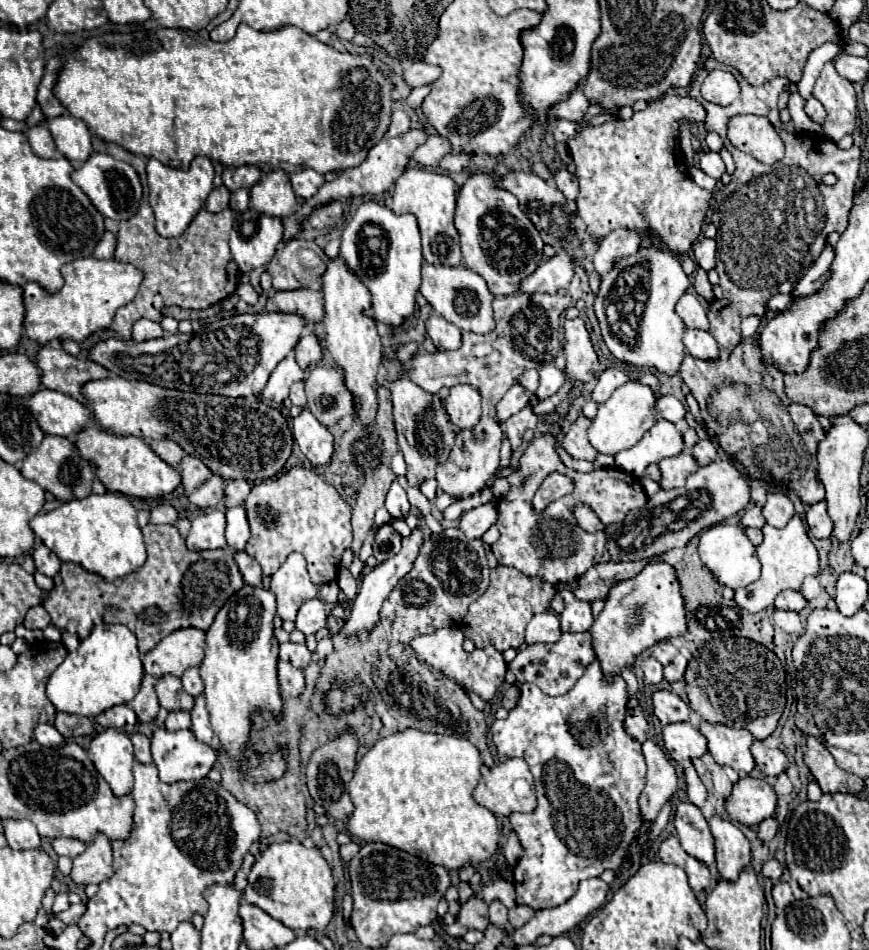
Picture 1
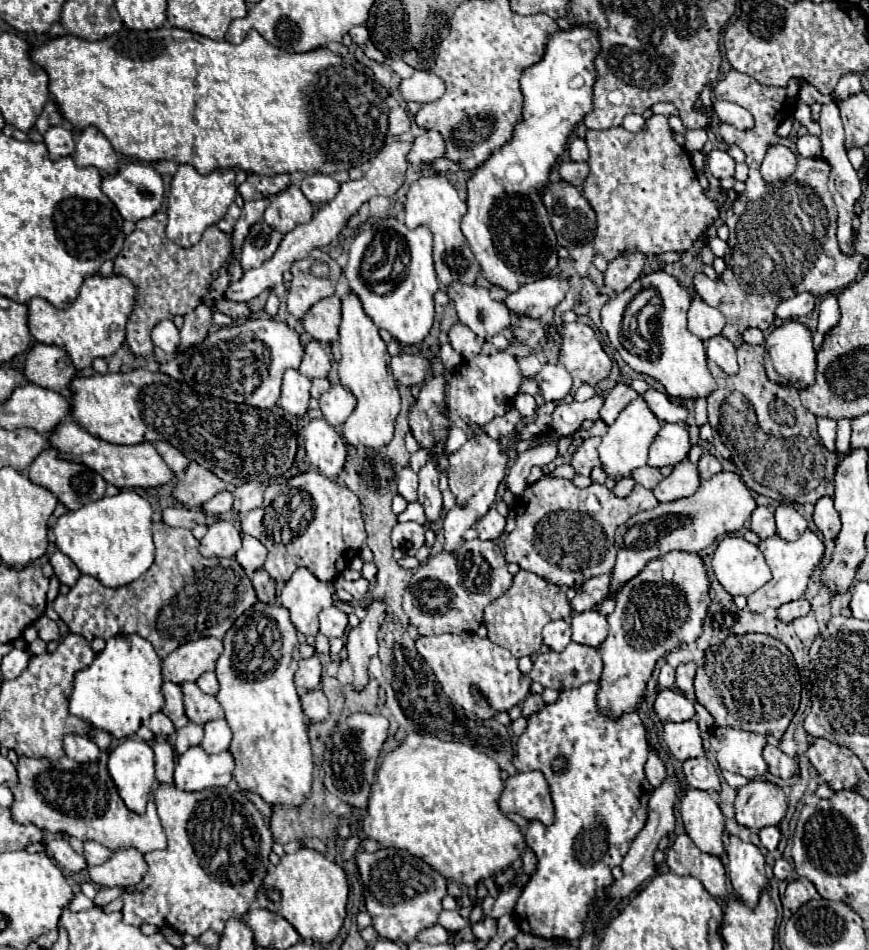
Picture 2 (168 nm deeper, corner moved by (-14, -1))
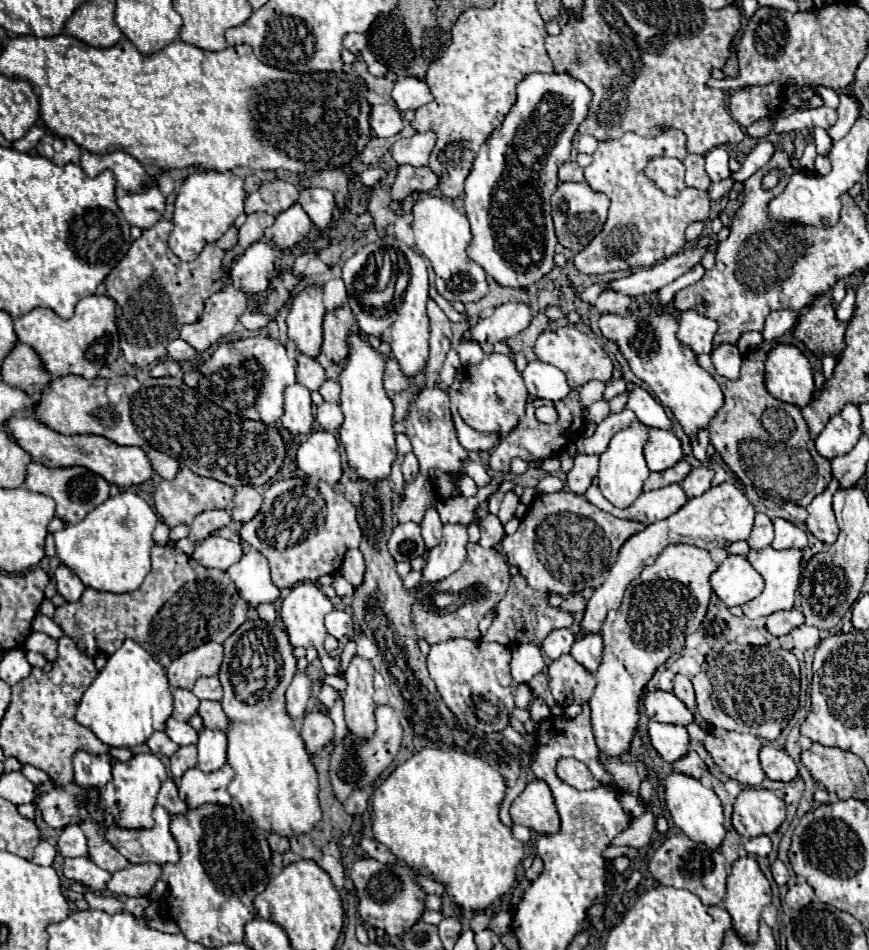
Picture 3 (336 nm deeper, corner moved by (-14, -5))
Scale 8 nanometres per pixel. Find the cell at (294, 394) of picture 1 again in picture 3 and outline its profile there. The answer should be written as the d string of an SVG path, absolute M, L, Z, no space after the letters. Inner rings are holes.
M326 380L326 382L320 386L320 394L324 396L326 402L334 402L334 404L338 404L338 402L340 402L338 380Z

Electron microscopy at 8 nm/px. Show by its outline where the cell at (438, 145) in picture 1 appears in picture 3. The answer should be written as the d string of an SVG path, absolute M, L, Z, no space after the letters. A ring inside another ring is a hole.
M424 132L424 134L414 134L412 138L402 138L396 140L392 146L392 158L396 160L398 166L410 164L410 166L426 166L428 156L436 144L434 132Z

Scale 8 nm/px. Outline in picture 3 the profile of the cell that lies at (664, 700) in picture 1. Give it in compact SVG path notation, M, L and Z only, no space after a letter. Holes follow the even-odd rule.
M664 690L646 692L644 708L646 708L648 718L656 720L656 722L686 726L694 720L694 716L686 708L686 704L682 700L678 700L672 692L664 692Z

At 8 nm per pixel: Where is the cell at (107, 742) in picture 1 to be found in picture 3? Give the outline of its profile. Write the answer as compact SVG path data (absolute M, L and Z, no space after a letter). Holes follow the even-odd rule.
M136 754L130 762L116 762L112 768L112 780L102 788L98 806L102 808L104 824L112 824L118 828L152 828L152 808L156 804L156 794L162 782L168 778L164 764L154 754Z

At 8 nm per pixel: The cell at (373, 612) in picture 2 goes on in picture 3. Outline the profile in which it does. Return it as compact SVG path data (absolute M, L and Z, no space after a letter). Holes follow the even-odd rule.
M354 656L344 678L348 688L342 694L344 700L344 720L348 732L358 740L368 740L374 734L374 686L372 686L374 668L370 660Z

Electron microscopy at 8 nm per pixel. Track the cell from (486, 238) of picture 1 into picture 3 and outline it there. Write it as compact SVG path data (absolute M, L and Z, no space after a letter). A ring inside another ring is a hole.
M528 74L518 84L518 98L506 114L502 126L494 130L478 150L472 170L464 186L464 208L472 228L472 244L468 256L478 262L500 286L528 288L554 268L556 234L550 216L550 196L558 186L558 166L570 158L572 138L578 124L588 114L592 100L590 88L568 74Z

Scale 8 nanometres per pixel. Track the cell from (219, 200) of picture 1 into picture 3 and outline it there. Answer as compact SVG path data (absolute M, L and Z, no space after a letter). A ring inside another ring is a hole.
M230 226L228 232L226 232L216 244L218 244L218 248L222 248L222 250L230 250L230 248L234 248L234 244L238 244L238 230L236 230L234 226Z

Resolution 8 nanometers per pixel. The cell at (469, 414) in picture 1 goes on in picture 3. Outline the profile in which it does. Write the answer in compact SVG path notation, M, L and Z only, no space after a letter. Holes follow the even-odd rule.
M496 352L488 354L480 364L458 372L456 388L450 388L448 392L456 392L456 408L470 428L496 434L508 434L516 428L518 420L524 416L524 406L528 400L526 386L514 362Z

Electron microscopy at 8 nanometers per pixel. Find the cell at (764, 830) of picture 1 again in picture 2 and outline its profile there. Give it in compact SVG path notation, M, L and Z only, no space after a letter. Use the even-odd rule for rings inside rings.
M766 826L766 828L762 828L758 832L758 836L760 836L760 842L764 844L764 848L768 848L772 852L772 850L776 850L778 840L780 840L782 834L780 834L780 828L778 826Z

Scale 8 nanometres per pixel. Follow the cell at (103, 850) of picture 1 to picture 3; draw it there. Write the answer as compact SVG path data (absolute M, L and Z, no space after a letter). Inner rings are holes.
M132 864L130 868L112 874L108 890L116 896L148 896L160 874L162 868L158 864Z

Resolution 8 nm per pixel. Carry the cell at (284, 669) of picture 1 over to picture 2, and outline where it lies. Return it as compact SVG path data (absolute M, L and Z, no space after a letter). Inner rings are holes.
M320 688L304 692L300 696L300 702L302 702L304 714L310 722L320 722L320 720L328 718L328 700Z

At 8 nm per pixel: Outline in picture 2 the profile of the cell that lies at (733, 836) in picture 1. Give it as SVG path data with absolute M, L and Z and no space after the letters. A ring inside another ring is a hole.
M730 834L726 840L726 854L730 860L730 880L736 894L740 896L740 900L744 900L746 906L756 906L758 896L768 882L760 848L736 834Z

